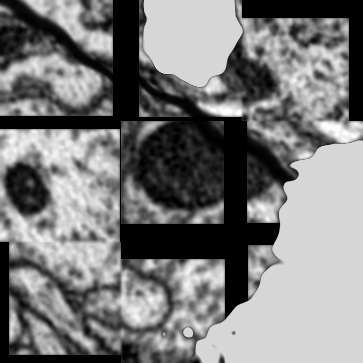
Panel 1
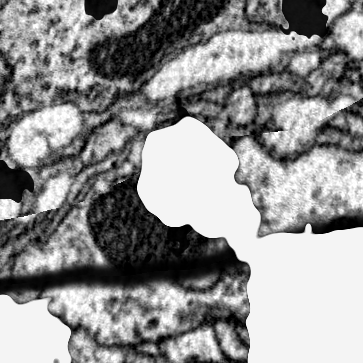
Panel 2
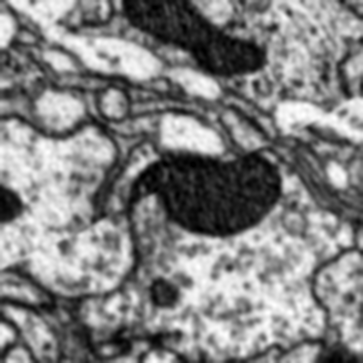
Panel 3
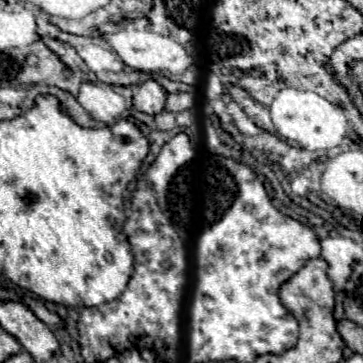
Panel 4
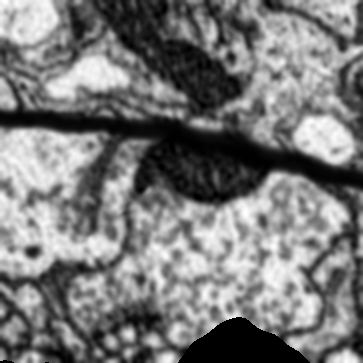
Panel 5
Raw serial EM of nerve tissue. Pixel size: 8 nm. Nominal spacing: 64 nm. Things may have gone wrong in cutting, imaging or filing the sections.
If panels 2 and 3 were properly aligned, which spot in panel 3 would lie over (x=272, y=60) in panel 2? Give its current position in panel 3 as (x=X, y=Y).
(x=86, y=59)

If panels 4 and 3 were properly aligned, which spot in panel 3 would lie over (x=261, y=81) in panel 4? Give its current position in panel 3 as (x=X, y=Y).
(x=263, y=91)

